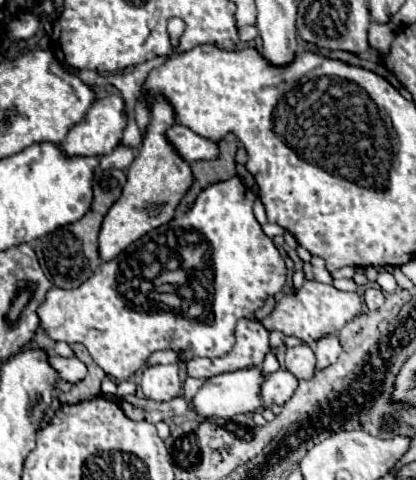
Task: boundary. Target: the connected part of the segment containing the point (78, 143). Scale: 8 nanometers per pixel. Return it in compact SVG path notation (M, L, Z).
M110 95L104 97L100 101L94 101L88 109L88 117L84 117L86 121L76 123L64 143L60 143L60 149L64 155L68 157L100 157L100 155L108 155L112 153L112 149L120 143L122 133L126 129L126 113L124 113L124 103L118 95Z

